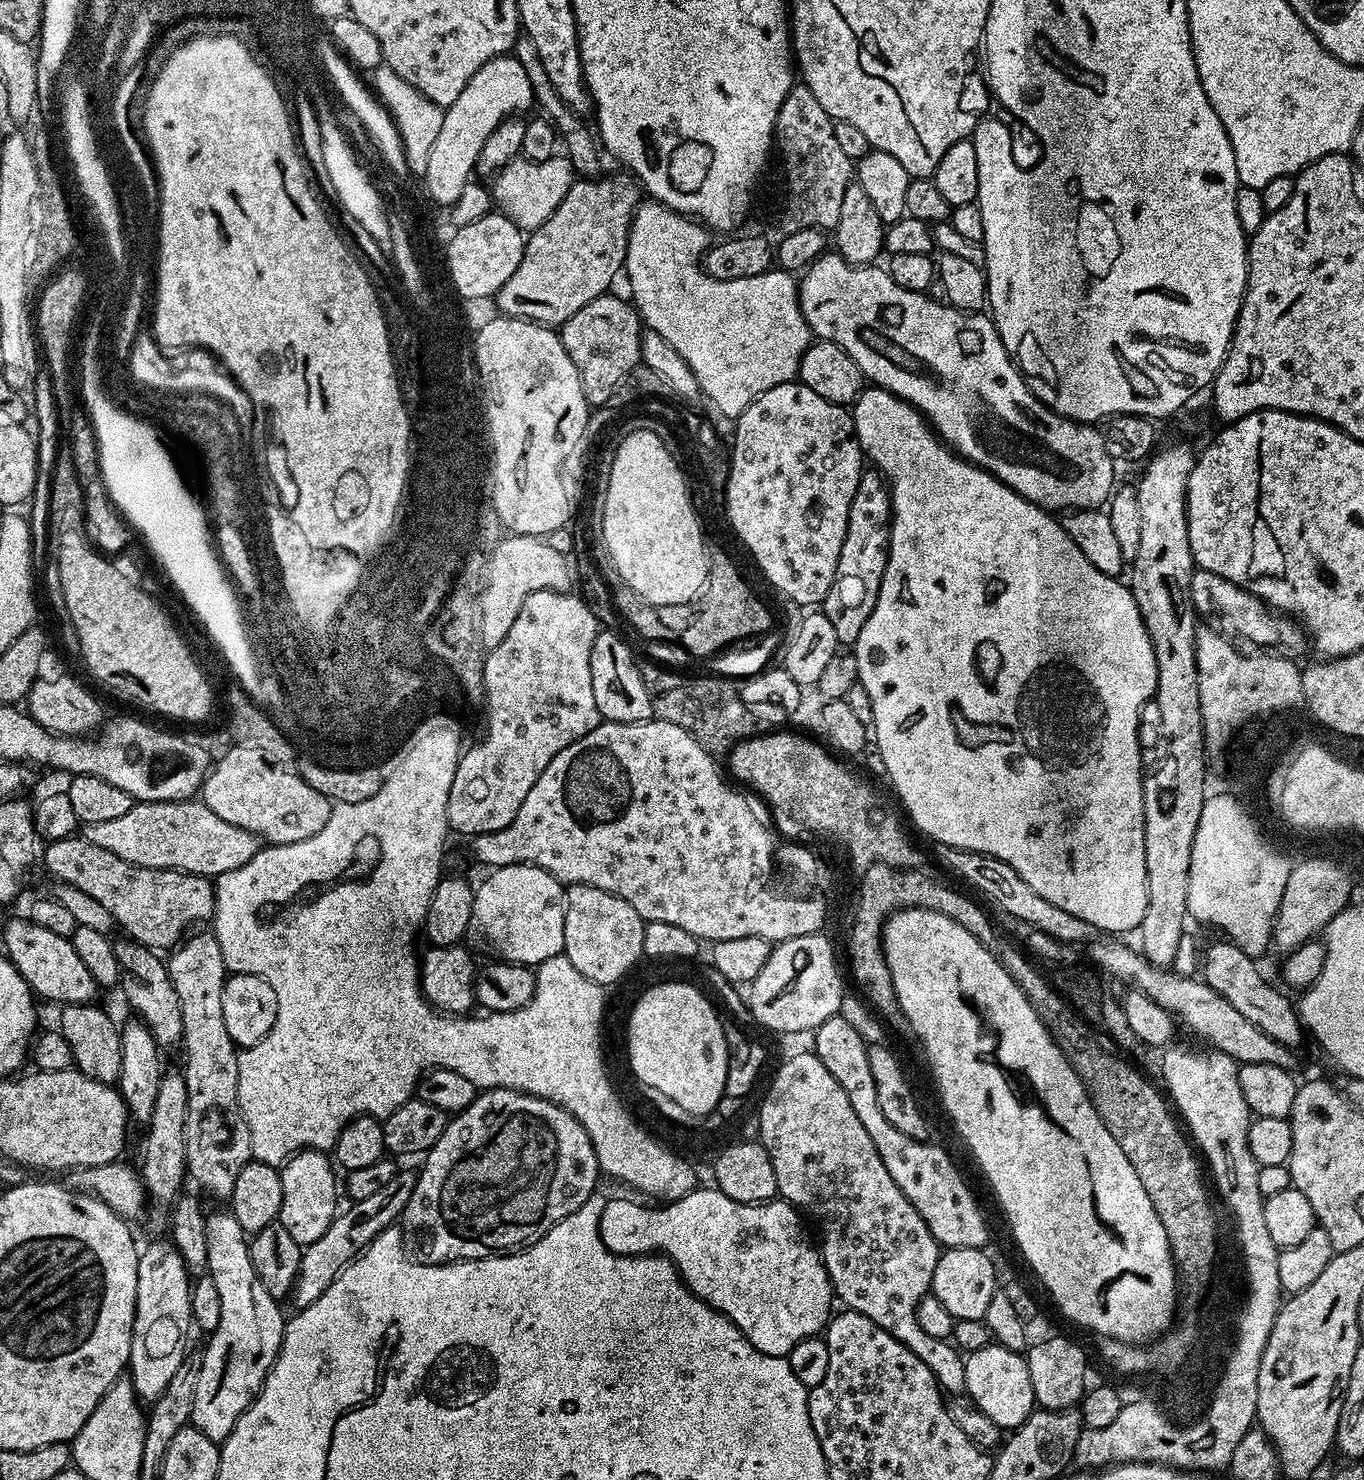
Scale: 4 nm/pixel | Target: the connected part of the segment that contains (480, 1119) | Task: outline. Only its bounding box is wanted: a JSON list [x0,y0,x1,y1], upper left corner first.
[398,1088,601,1264]

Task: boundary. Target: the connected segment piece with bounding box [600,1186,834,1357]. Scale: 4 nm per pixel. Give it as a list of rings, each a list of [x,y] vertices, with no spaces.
[[[697,1186],[692,1192],[682,1197],[682,1199],[656,1207],[660,1208],[647,1208],[646,1205],[635,1204],[632,1200],[611,1201],[609,1199],[605,1203],[602,1214],[600,1215],[600,1237],[604,1245],[615,1256],[647,1256],[649,1254],[659,1254],[668,1257],[675,1264],[677,1272],[680,1273],[680,1279],[687,1284],[692,1293],[706,1301],[711,1308],[718,1309],[727,1320],[732,1320],[734,1326],[738,1326],[740,1333],[762,1354],[787,1357],[788,1352],[794,1350],[794,1346],[798,1346],[800,1340],[817,1335],[827,1325],[830,1319],[830,1313],[833,1311],[832,1304],[834,1305],[832,1283],[828,1277],[826,1266],[823,1260],[820,1259],[817,1245],[815,1243],[811,1244],[808,1240],[804,1240],[804,1228],[800,1225],[800,1219],[802,1219],[801,1213],[793,1208],[787,1200],[777,1198],[762,1204],[743,1204],[742,1202],[734,1202],[734,1198],[722,1194],[719,1188],[715,1186],[709,1186],[709,1188]]]

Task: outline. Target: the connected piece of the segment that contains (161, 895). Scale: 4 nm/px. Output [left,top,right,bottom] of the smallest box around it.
[42,834,216,949]

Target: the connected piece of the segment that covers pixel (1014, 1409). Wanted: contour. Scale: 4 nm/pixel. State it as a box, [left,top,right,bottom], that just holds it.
[964,1343,1034,1430]

